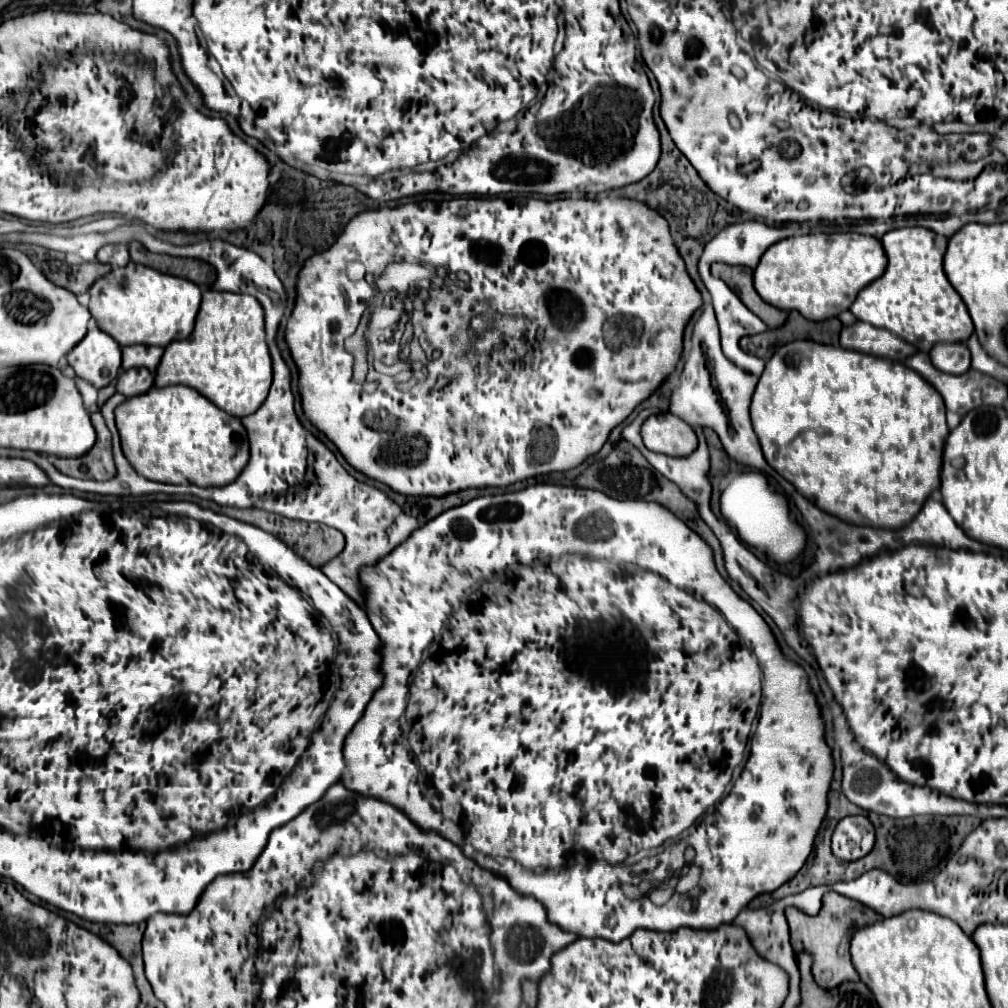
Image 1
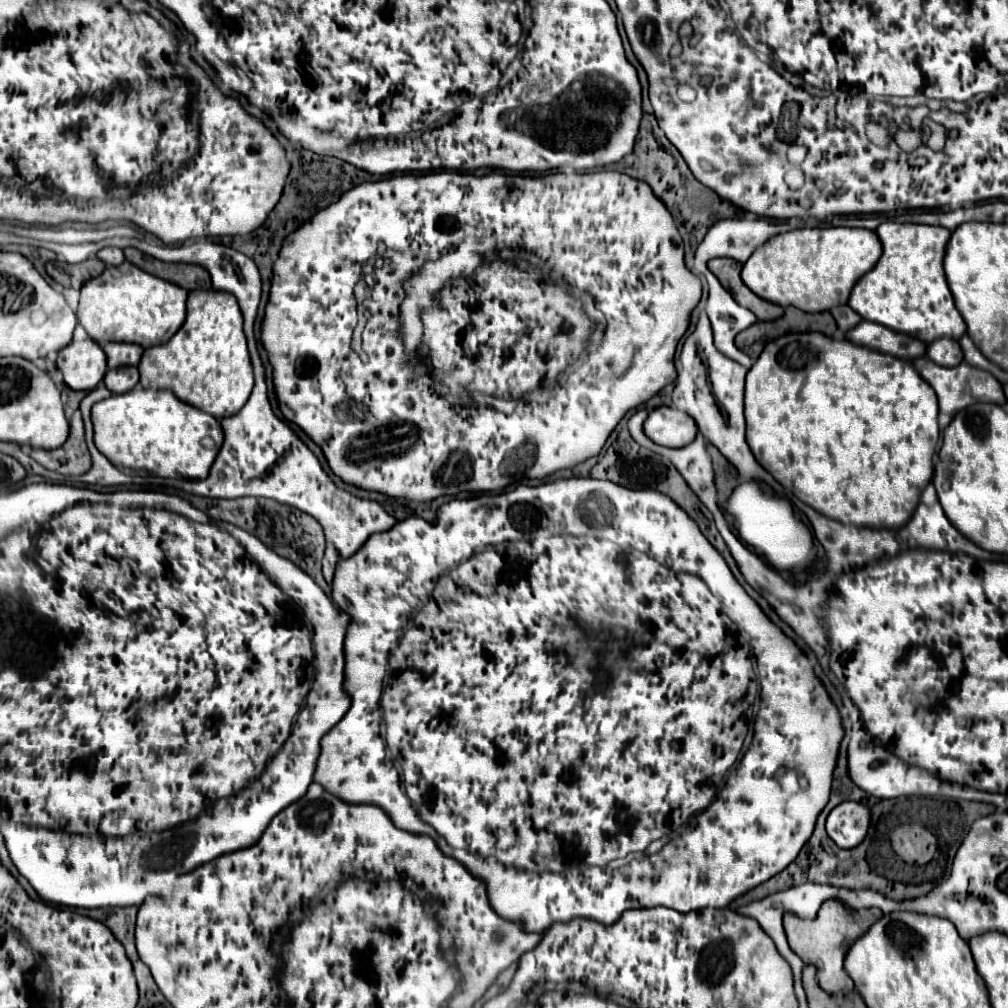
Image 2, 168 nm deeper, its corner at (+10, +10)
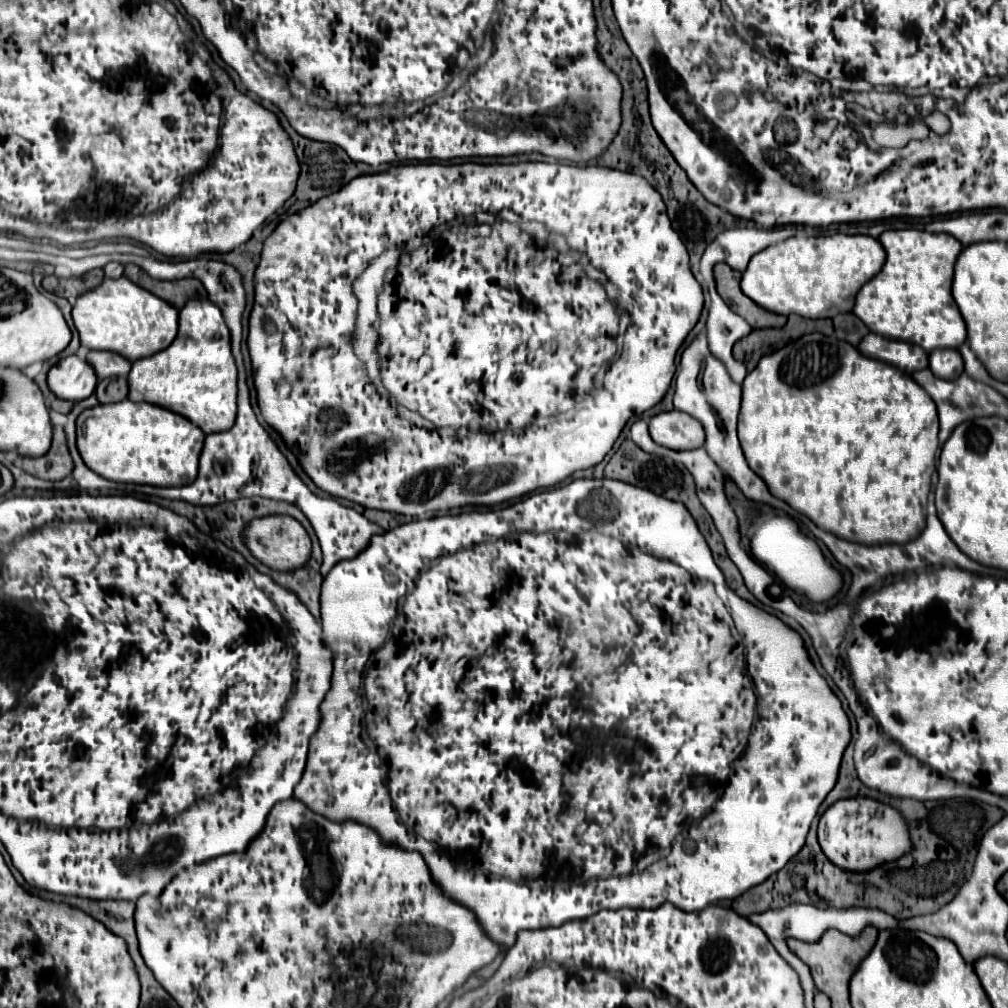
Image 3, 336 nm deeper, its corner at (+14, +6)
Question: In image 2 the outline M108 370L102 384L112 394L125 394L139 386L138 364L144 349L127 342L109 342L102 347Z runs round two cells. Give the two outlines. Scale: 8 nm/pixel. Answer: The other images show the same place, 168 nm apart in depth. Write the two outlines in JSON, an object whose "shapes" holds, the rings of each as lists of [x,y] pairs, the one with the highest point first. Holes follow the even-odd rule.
{"shapes":[[[[109,342],[102,349],[105,351],[108,369],[123,366],[138,367],[144,352],[141,345],[127,342]]],[[[123,366],[108,369],[102,384],[112,394],[125,394],[139,386],[140,374],[138,367]]]]}

